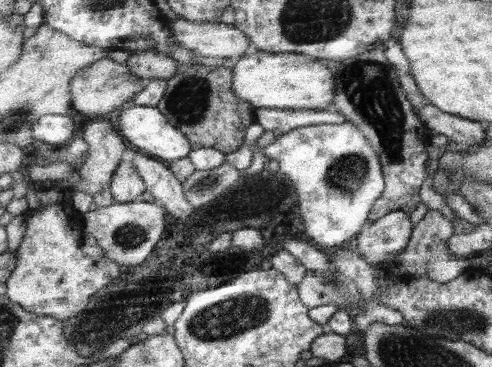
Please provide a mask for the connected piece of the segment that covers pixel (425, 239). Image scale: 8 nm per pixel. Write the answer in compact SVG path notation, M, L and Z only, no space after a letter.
M428 210L423 219L414 226L411 243L408 245L406 251L400 253L400 255L396 255L392 261L382 261L380 265L374 265L378 268L378 274L380 274L380 288L384 290L388 284L404 282L408 279L416 279L418 277L428 277L440 283L448 283L453 279L459 278L466 269L473 267L473 263L471 260L464 261L464 259L458 259L458 257L450 251L448 240L450 240L454 234L456 234L454 222L450 221L450 219L446 219L442 211Z

